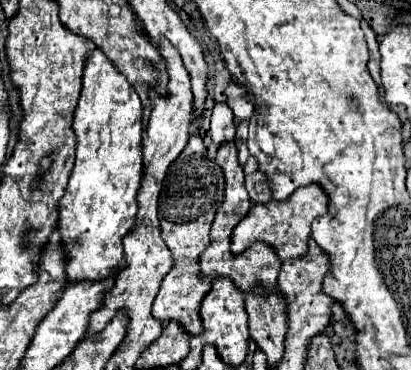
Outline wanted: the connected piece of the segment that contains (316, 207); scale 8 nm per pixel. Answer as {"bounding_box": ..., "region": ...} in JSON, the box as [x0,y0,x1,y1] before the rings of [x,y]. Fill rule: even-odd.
{"bounding_box":[231,184,327,258],"region":[[[309,184],[303,188],[297,188],[287,200],[269,200],[267,204],[253,202],[247,216],[235,226],[231,236],[231,250],[243,252],[253,244],[255,240],[261,240],[265,244],[271,244],[279,258],[297,258],[307,252],[307,240],[311,234],[311,222],[327,212],[327,194],[319,184]]]}

